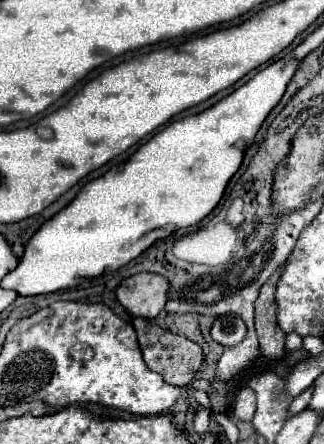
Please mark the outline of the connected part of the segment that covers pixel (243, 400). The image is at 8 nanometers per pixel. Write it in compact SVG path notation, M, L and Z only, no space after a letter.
M244 386L238 394L236 394L236 400L232 404L232 410L230 414L240 420L240 422L250 422L252 416L256 412L256 394L252 392L252 388Z

